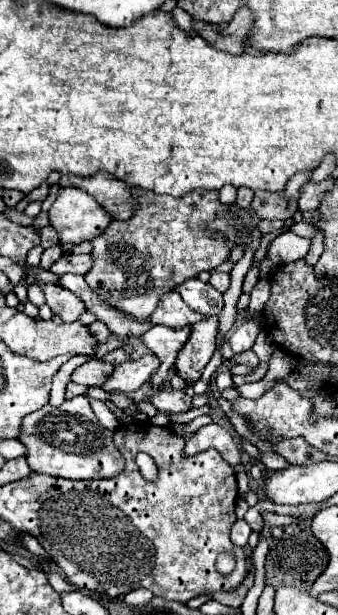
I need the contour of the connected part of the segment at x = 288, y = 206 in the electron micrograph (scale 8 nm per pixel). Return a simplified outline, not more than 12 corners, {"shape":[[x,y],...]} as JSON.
{"shape":[[297,172],[283,192],[255,192],[261,220],[289,220],[311,172]]}

